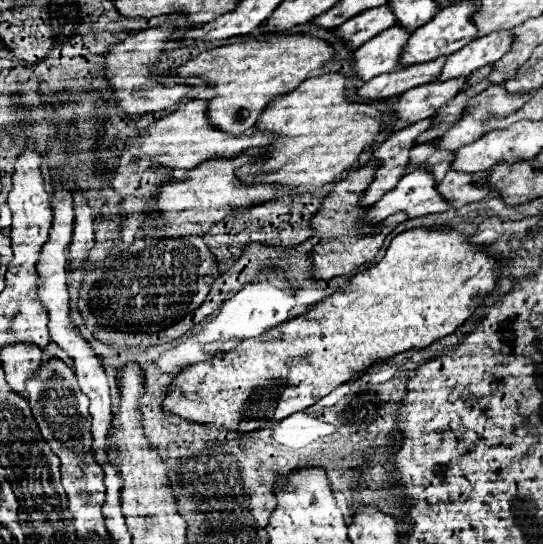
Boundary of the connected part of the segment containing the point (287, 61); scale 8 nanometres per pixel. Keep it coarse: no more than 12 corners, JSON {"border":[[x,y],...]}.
{"border":[[276,32],[170,72],[214,82],[208,116],[238,136],[322,74],[334,46]]}

